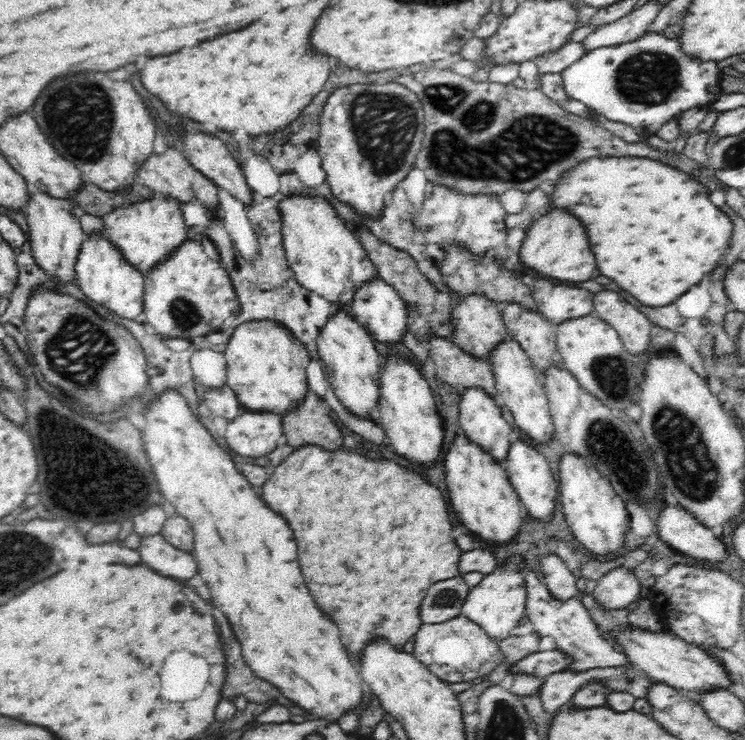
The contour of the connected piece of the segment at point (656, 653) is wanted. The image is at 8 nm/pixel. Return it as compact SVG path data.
M630 623L612 627L609 634L610 642L625 656L628 664L639 668L648 678L658 683L666 684L675 689L699 691L714 685L729 686L728 677L723 668L703 651L700 646L682 639L678 635L664 629L662 632L652 632L644 626L632 626Z

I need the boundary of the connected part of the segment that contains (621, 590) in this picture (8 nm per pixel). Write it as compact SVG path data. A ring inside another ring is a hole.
M620 563L620 566L608 570L597 580L594 590L598 600L612 607L623 607L634 600L640 600L640 580L635 568Z

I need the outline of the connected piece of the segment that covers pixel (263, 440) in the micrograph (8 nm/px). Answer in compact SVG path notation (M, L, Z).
M247 409L230 421L226 447L240 460L267 455L284 440L283 418L280 412Z

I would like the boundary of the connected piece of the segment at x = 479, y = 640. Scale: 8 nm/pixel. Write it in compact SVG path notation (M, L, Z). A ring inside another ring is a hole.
M464 615L438 624L422 623L415 634L413 652L436 676L448 683L470 681L488 674L501 657L496 639L488 636L479 624Z

